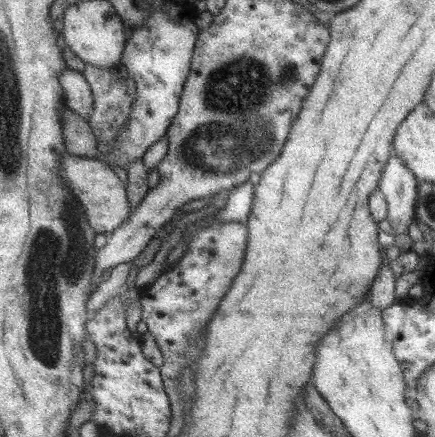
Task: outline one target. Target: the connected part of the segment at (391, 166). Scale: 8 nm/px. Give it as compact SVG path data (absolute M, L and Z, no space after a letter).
M394 153L385 165L379 189L385 195L388 204L386 218L395 234L405 234L411 223L416 220L419 181L415 174L397 158Z

